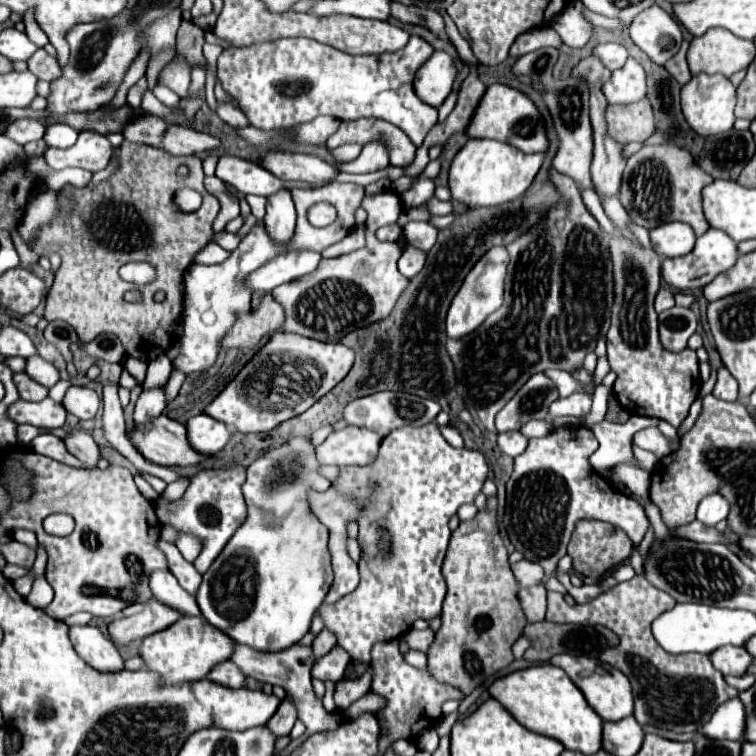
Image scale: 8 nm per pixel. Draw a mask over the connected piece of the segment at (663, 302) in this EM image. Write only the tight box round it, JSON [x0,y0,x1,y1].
[656,288,674,312]

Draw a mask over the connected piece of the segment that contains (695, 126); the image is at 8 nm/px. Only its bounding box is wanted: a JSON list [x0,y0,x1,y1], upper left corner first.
[682,74,736,136]

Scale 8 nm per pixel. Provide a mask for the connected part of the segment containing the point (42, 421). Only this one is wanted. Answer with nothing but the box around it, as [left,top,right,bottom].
[10,398,66,428]

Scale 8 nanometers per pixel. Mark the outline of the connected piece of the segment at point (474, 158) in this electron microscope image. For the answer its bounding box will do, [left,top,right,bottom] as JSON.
[448,140,544,208]

